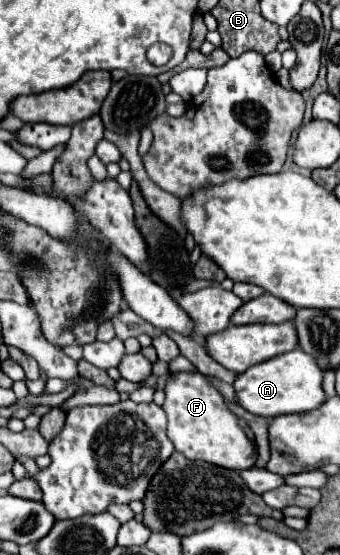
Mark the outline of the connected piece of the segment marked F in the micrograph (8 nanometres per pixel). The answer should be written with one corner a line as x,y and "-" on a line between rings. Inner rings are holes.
178,372
168,378
164,410
168,414
168,438
190,460
204,460
222,468
246,470
256,462
254,436
246,424
224,404
222,394
198,372

